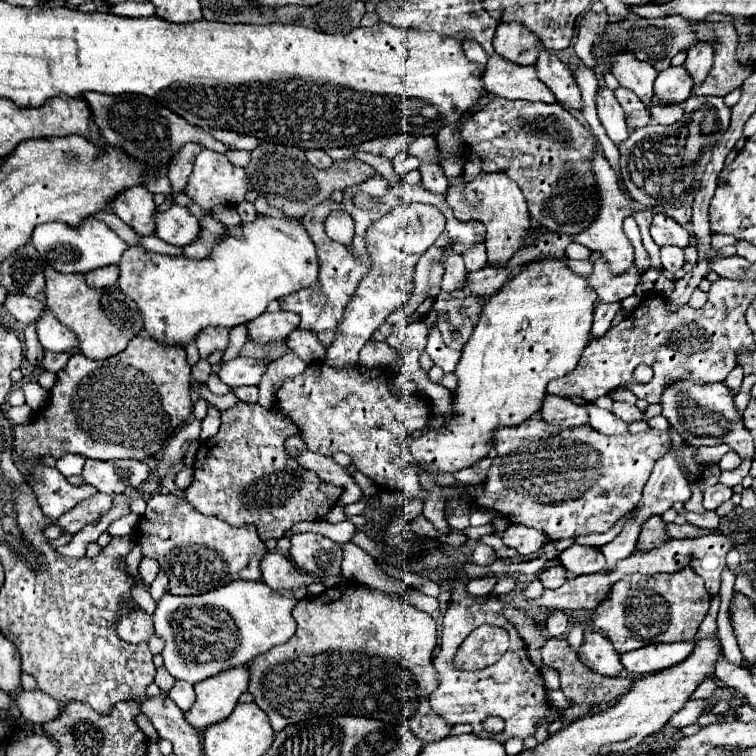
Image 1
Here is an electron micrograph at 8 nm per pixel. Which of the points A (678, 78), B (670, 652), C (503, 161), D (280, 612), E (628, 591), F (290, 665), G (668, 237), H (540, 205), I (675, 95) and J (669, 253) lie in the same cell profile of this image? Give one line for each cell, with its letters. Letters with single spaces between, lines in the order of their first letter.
A I
B
C H
D
E
F
G
J

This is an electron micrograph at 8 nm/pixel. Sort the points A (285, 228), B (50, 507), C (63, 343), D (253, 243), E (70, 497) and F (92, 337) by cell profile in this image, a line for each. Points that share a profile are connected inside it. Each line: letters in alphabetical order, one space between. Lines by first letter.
A D
B E
C
F

